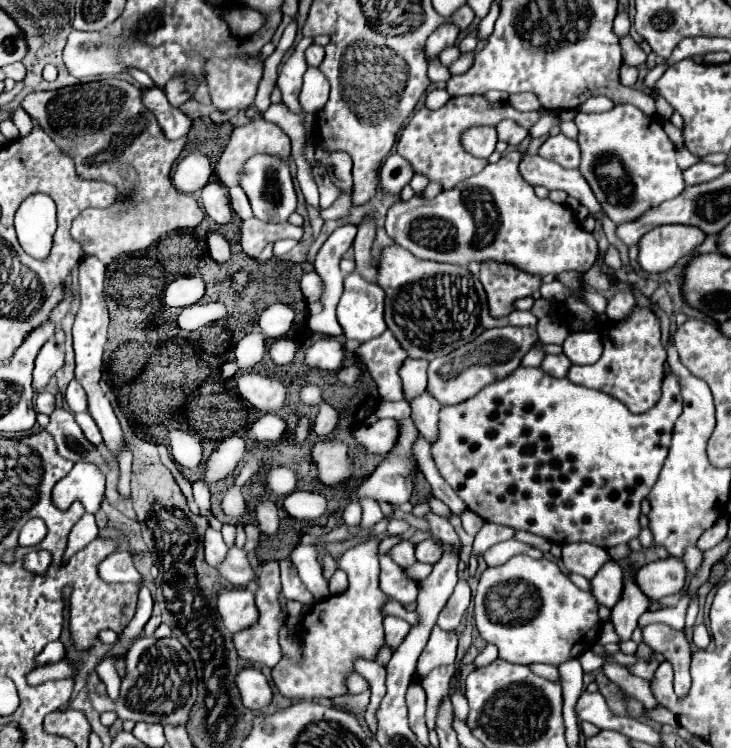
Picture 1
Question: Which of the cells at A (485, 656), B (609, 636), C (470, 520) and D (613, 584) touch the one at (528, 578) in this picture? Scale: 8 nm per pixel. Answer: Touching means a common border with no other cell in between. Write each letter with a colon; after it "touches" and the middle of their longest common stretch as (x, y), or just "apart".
A: touches (496, 647)
B: touches (599, 632)
C: apart
D: touches (594, 598)

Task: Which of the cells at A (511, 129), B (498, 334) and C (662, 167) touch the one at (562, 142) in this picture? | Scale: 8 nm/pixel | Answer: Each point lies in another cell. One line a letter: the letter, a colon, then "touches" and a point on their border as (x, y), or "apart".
A: apart
B: apart
C: touches (580, 153)

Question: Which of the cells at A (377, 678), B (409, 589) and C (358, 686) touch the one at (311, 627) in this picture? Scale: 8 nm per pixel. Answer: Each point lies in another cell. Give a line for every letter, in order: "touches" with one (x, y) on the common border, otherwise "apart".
A: touches (361, 657)
B: touches (378, 580)
C: touches (344, 682)

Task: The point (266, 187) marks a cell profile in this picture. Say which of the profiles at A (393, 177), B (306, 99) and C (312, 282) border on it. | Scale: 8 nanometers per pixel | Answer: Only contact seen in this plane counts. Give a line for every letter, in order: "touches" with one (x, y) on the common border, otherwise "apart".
A: apart
B: apart
C: apart

